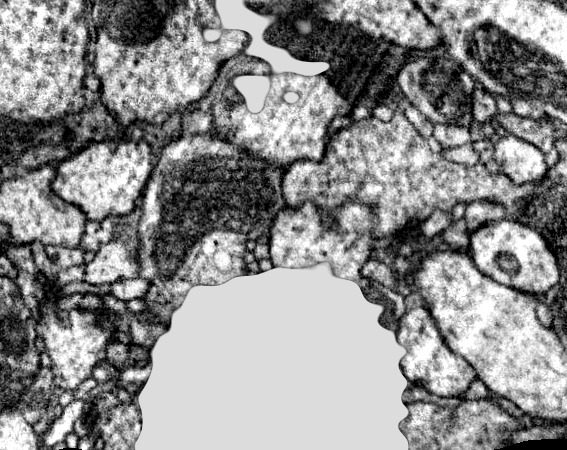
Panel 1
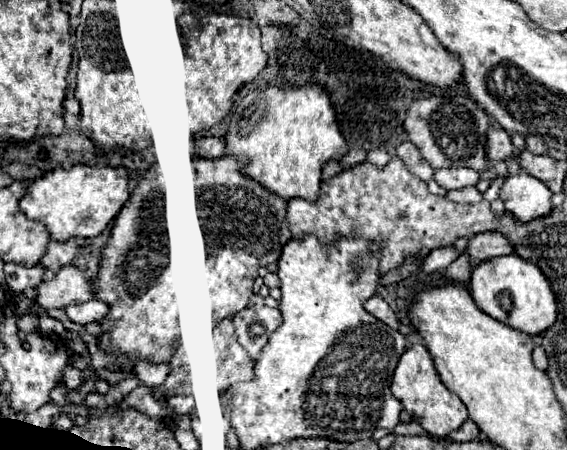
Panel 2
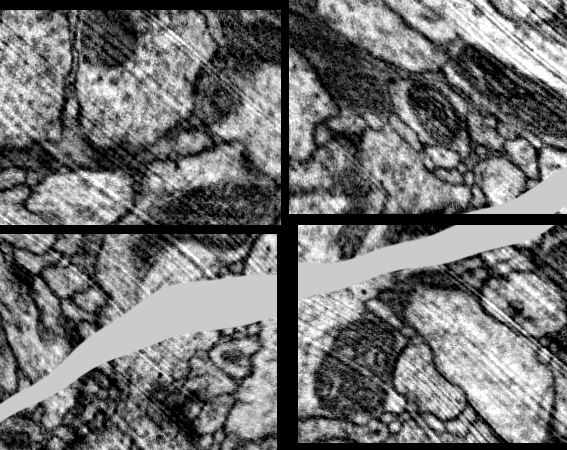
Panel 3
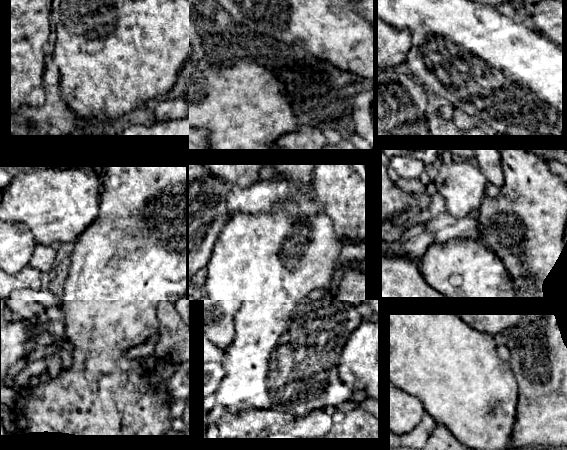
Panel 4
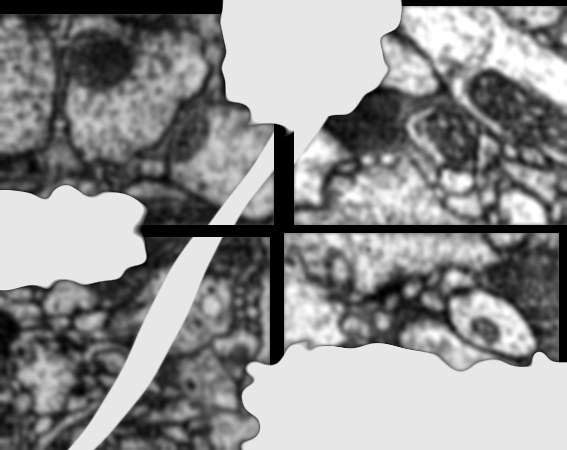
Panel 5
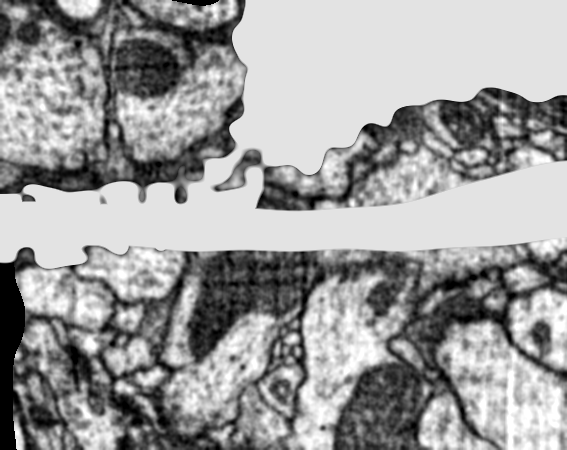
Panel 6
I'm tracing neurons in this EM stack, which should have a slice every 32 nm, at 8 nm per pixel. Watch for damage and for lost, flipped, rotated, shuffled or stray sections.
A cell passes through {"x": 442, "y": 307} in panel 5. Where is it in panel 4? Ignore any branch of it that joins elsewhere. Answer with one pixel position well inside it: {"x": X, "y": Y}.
{"x": 416, "y": 248}

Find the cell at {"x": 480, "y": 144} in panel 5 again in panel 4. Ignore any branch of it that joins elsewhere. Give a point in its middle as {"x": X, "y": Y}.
{"x": 445, "y": 129}

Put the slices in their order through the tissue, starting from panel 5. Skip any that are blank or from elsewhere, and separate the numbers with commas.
5, 1, 2, 6, 3, 4

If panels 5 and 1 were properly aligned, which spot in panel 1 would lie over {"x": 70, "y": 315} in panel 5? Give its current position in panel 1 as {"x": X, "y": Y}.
{"x": 114, "y": 280}

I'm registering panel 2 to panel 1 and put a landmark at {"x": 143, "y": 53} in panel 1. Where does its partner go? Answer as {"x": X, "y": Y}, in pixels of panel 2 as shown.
{"x": 121, "y": 80}

